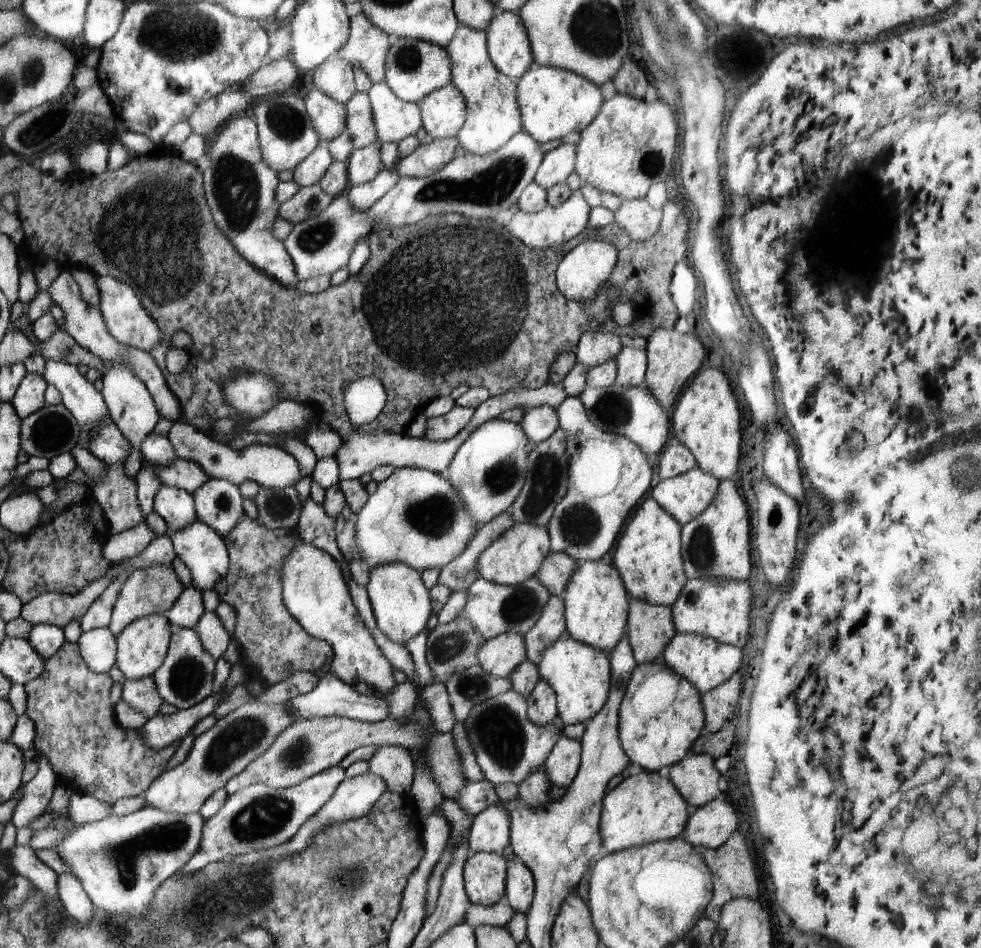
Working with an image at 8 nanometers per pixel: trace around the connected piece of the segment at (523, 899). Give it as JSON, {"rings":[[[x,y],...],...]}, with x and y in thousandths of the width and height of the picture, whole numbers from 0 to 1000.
{"rings":[[[528,906],[517,909],[515,947],[524,961],[536,963],[545,943],[542,920]]]}

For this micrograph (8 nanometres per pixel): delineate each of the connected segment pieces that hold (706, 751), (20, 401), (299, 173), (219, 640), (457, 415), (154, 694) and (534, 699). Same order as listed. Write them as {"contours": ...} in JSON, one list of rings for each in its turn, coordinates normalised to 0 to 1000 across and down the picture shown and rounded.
{"contours":[[[[747,762],[740,764],[733,772],[717,771],[705,785],[704,793],[724,797],[727,802],[742,796],[749,781]]],[[[28,395],[17,410],[12,426],[20,441],[28,441],[46,428],[48,402],[41,397]]],[[[325,152],[315,165],[306,171],[299,180],[299,191],[305,197],[314,197],[326,193],[328,186],[339,171],[337,164],[333,160],[331,152]]],[[[208,646],[197,664],[207,686],[220,698],[229,690],[236,674],[219,646]]],[[[464,427],[454,439],[436,442],[433,462],[441,466],[457,465],[474,453],[484,432]]],[[[157,713],[150,716],[127,716],[124,720],[123,738],[136,749],[143,751],[149,758],[156,757],[166,743]]],[[[551,716],[535,736],[537,739],[537,759],[546,767],[559,767],[566,762],[569,749],[568,737],[563,726]]]]}

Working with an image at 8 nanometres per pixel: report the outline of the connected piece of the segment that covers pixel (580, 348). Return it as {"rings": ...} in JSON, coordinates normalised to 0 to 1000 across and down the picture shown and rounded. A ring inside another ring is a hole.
{"rings":[[[600,349],[589,361],[586,368],[588,383],[601,389],[623,379],[628,379],[635,367],[633,355],[627,351]]]}

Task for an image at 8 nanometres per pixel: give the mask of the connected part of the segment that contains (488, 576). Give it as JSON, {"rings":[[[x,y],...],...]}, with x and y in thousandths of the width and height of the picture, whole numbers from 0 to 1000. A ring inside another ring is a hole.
{"rings":[[[526,552],[489,586],[487,609],[516,619],[530,617],[547,605],[560,583],[560,564],[557,558],[544,553]]]}

